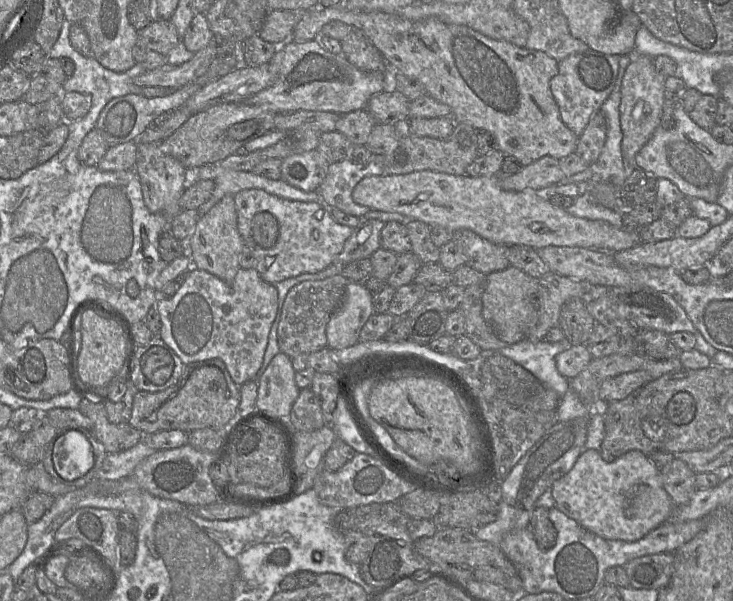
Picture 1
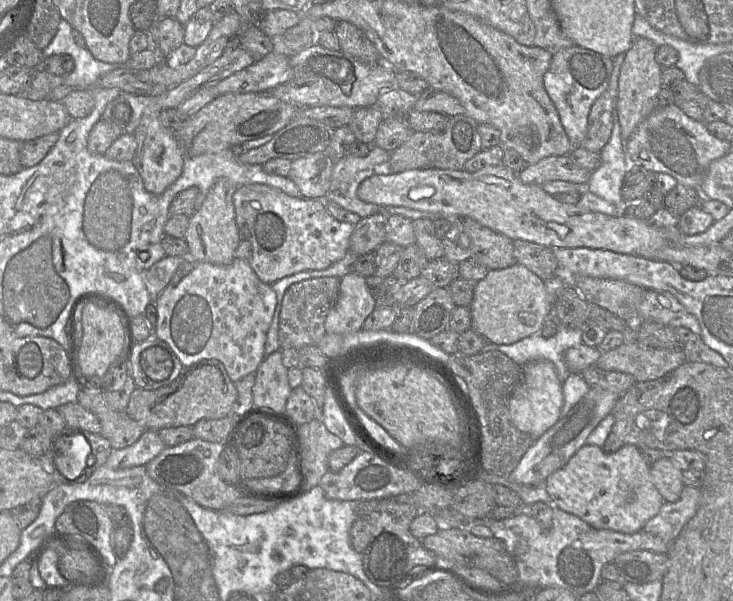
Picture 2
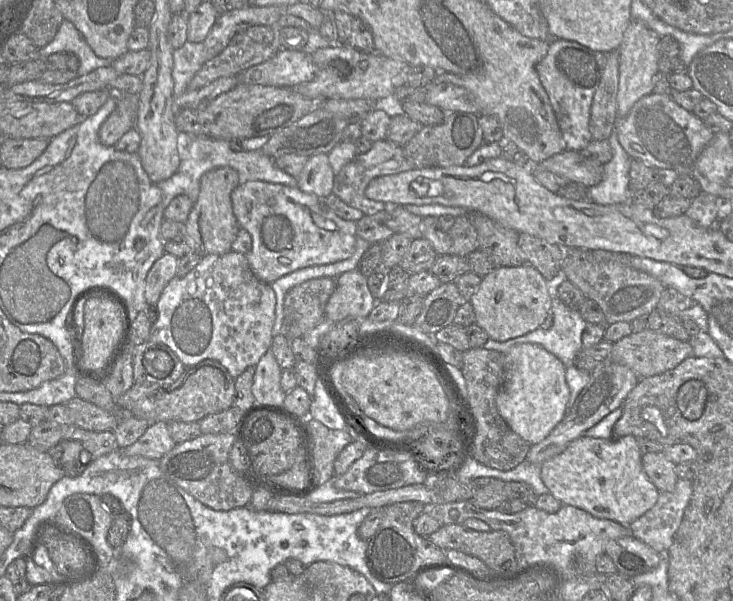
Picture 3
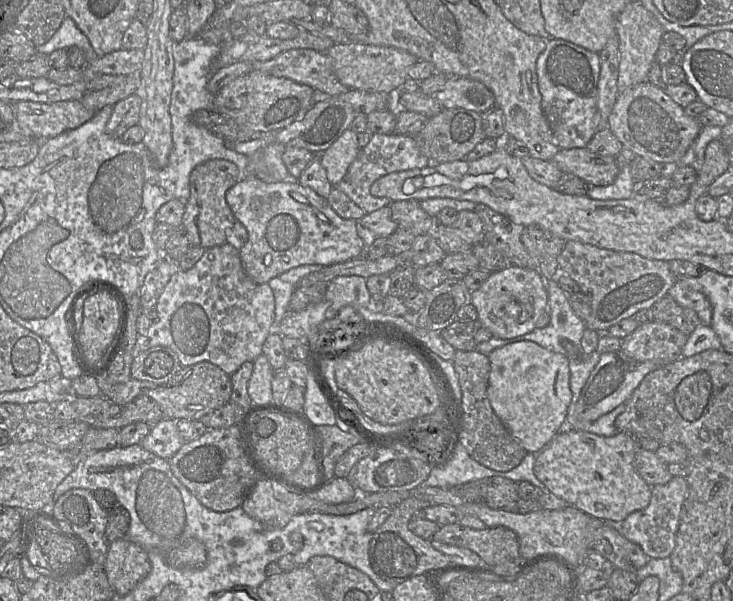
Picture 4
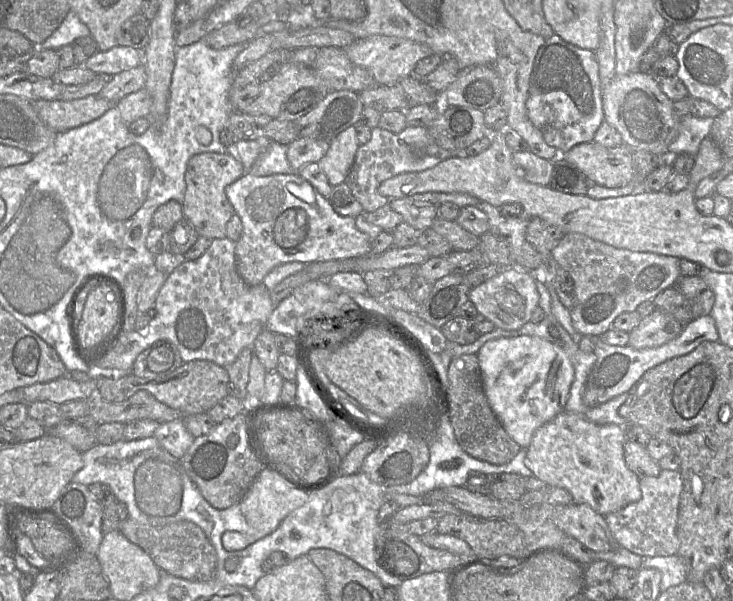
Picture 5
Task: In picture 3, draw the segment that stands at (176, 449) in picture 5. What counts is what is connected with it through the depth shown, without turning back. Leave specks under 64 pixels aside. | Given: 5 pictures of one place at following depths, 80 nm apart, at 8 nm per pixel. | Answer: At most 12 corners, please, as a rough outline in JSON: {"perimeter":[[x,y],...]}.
{"perimeter":[[155,422],[131,446],[128,456],[160,460],[176,446],[169,423]]}

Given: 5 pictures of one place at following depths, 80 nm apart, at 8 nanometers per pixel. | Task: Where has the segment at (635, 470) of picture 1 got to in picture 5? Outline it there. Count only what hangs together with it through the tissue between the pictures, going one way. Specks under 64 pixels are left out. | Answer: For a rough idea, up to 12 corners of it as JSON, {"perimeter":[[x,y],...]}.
{"perimeter":[[563,410],[524,463],[606,516],[642,498],[627,429]]}

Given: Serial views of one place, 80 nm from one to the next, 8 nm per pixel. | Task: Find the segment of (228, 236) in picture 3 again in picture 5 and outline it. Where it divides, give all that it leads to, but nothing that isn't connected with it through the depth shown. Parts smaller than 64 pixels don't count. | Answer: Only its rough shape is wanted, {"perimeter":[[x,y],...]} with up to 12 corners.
{"perimeter":[[229,153],[192,156],[184,218],[200,237],[226,237],[225,189],[244,174]]}

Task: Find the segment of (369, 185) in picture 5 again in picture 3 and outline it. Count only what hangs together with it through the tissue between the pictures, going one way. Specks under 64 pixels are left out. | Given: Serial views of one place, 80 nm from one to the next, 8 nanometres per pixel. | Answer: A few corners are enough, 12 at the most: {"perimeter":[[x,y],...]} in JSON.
{"perimeter":[[372,143],[335,175],[332,193],[364,215],[389,206],[365,196],[379,176],[414,168],[402,146]]}

